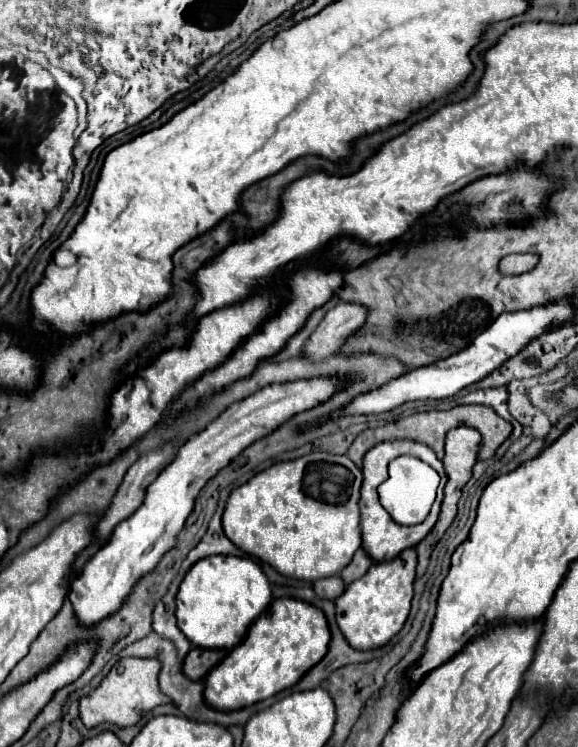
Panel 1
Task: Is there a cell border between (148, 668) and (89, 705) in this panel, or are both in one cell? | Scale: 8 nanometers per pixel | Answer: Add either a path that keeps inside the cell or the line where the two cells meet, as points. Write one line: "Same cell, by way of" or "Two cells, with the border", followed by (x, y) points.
Same cell, by way of (124, 698)

